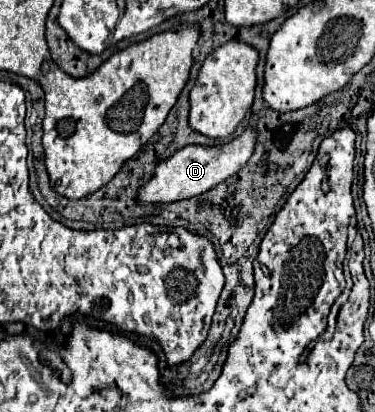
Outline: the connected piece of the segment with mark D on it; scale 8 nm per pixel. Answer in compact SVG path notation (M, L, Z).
M245 128L233 142L223 144L223 146L213 146L213 148L185 146L185 148L179 148L169 158L161 160L157 164L149 182L143 184L141 190L137 192L137 202L141 202L141 204L169 204L169 202L187 200L187 198L193 198L193 196L199 196L199 194L211 190L219 182L237 174L247 164L249 156L253 154L253 148L255 148L255 136L257 134L253 128Z

